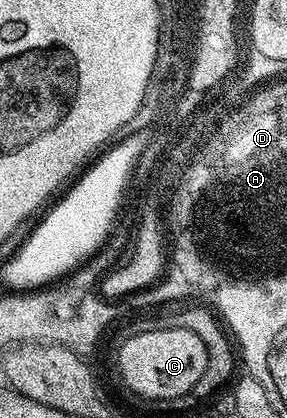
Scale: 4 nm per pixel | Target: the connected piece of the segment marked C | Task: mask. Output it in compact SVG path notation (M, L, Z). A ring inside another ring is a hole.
M175 325L156 327L153 331L140 331L132 335L120 347L120 375L123 386L129 387L142 398L172 399L182 397L191 392L192 386L200 380L206 369L206 345L202 345L202 337L194 337L190 329L182 329Z

